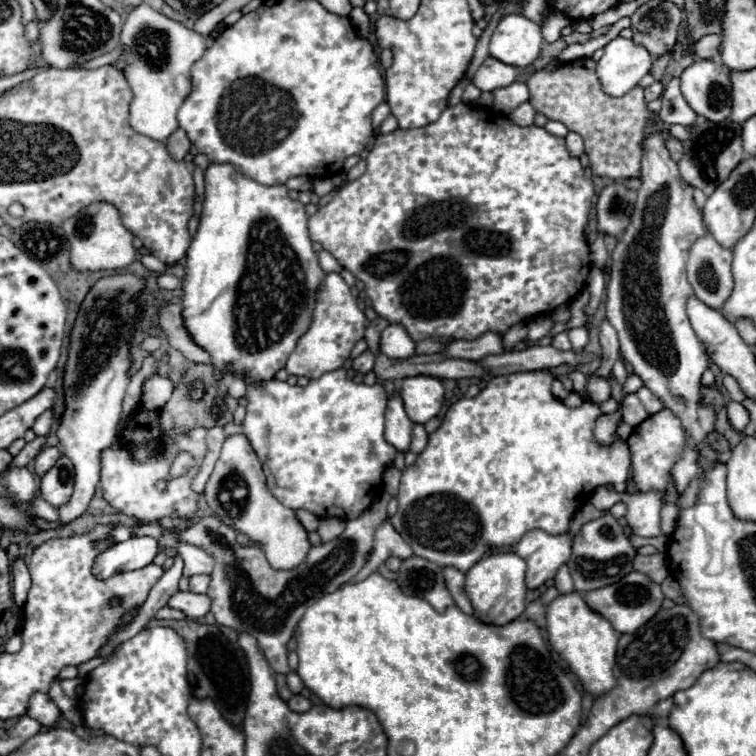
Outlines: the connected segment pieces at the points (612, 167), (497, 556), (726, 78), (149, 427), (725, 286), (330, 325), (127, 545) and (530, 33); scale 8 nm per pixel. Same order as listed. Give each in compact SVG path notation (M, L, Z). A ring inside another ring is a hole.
M584 57L572 63L560 63L552 71L536 71L526 81L530 89L530 103L536 113L564 123L568 131L574 131L584 139L584 151L590 159L590 169L594 175L606 179L640 177L642 141L646 137L644 129L648 119L654 119L654 113L644 101L642 87L634 87L622 97L606 95L594 73L594 65L594 59Z
M514 551L494 553L482 557L468 573L466 573L466 593L474 605L474 615L484 623L506 625L520 617L526 607L526 583L524 583L526 563Z
M696 59L680 75L682 95L702 117L718 123L730 115L730 75L710 59Z
M144 407L136 409L126 419L126 425L120 433L120 447L106 447L106 451L102 451L102 459L100 459L100 485L102 485L104 499L114 509L118 509L120 513L124 513L128 517L138 519L140 523L152 523L152 521L160 521L164 517L192 519L198 511L200 495L196 491L192 491L192 487L190 487L190 481L196 477L198 467L190 469L180 479L168 481L164 491L160 491L156 487L156 483L168 477L170 463L172 463L174 455L178 455L180 451L192 453L194 459L196 459L196 465L202 463L202 459L206 455L206 429L204 427L194 427L186 433L172 435L166 429L160 427L158 417L160 417L158 411L148 411ZM138 415L148 415L148 417L138 417ZM130 445L144 445L152 455L144 463L134 461Z
M710 233L692 245L686 265L688 281L696 297L708 307L722 309L724 301L730 297L734 289L730 263L732 251L720 247Z
M326 273L322 285L316 291L316 305L312 311L312 323L308 331L298 339L294 351L288 357L286 371L290 375L304 375L308 379L316 379L328 371L340 369L344 361L350 357L352 347L364 337L366 317L356 305L352 289L344 283L338 273Z
M130 537L128 541L114 543L94 561L92 573L98 579L108 579L114 573L142 569L152 563L154 555L160 551L156 539L152 537Z
M506 15L490 39L490 55L514 67L528 67L542 49L540 25L524 15Z

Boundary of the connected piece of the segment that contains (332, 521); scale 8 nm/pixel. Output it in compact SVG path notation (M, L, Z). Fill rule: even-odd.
M330 517L330 519L320 519L318 533L320 533L322 541L324 541L324 543L328 543L328 541L332 541L334 537L342 535L344 525L346 525L346 523L344 523L342 519L336 519L336 517Z

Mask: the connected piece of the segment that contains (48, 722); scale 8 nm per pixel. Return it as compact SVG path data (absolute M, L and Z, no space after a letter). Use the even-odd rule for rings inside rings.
M34 693L28 701L26 715L30 715L32 719L38 719L38 723L44 727L54 727L60 711L46 693Z

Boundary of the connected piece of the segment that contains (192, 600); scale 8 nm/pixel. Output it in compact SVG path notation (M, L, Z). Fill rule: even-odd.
M178 591L172 595L170 603L172 609L180 609L186 613L186 617L198 619L204 617L210 611L210 597L208 595L196 595L192 591Z

